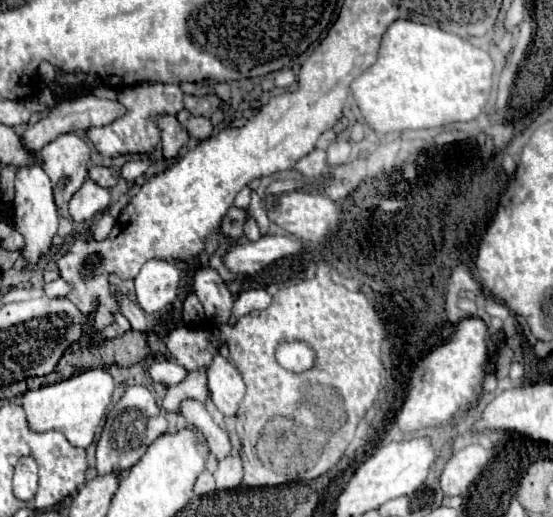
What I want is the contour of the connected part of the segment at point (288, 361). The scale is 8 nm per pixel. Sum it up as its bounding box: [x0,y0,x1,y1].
[276,340,316,374]

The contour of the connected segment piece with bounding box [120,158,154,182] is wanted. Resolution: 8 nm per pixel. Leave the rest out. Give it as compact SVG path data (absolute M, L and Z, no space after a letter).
M152 158L146 161L131 160L122 167L120 176L126 181L133 182L137 177L143 175L152 164L154 164Z

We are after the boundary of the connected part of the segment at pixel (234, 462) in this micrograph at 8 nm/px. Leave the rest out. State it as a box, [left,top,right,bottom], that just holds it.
[214,456,242,492]

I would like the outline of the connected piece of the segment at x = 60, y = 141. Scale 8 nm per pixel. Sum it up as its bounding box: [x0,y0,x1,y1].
[42,132,92,206]

